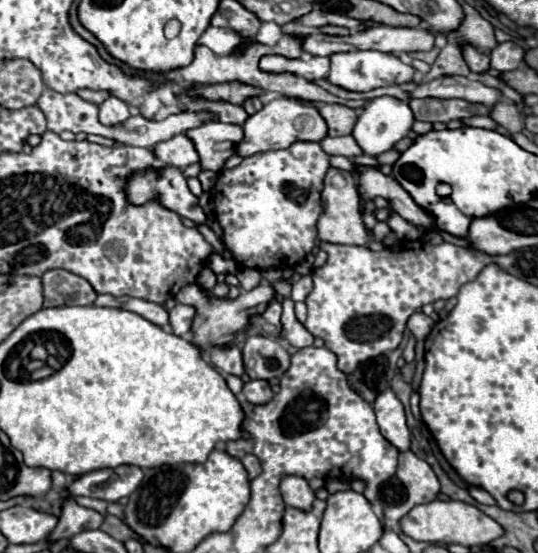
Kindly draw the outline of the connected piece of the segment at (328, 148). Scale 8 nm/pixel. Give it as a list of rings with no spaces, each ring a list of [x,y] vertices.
[[[347,135],[347,137],[325,137],[321,139],[321,147],[327,155],[345,155],[349,159],[363,155],[361,147],[357,145],[357,141]]]

